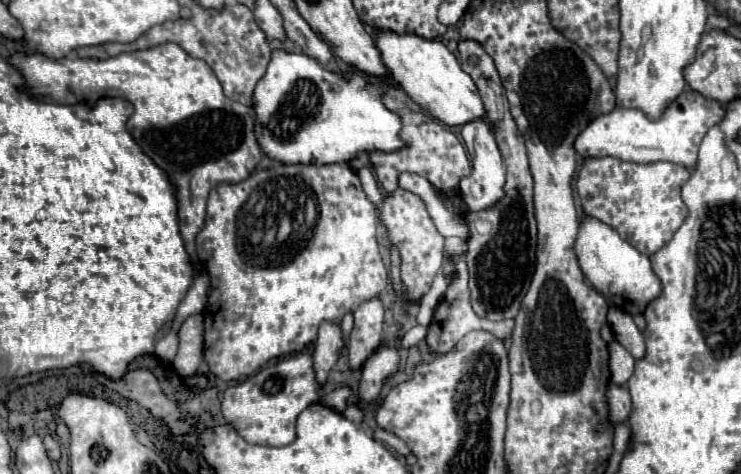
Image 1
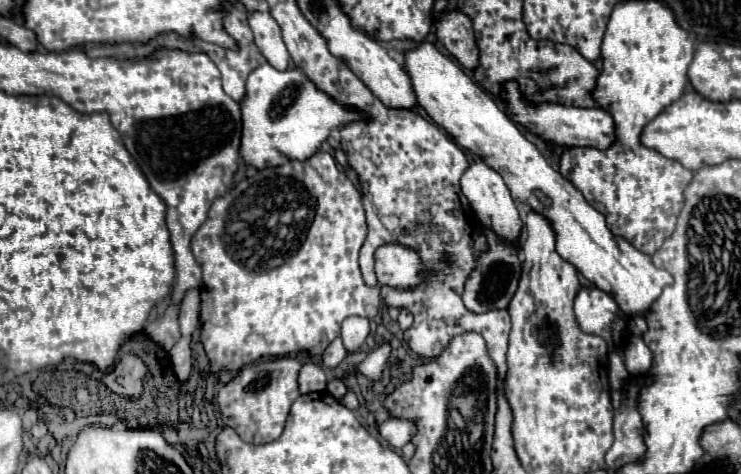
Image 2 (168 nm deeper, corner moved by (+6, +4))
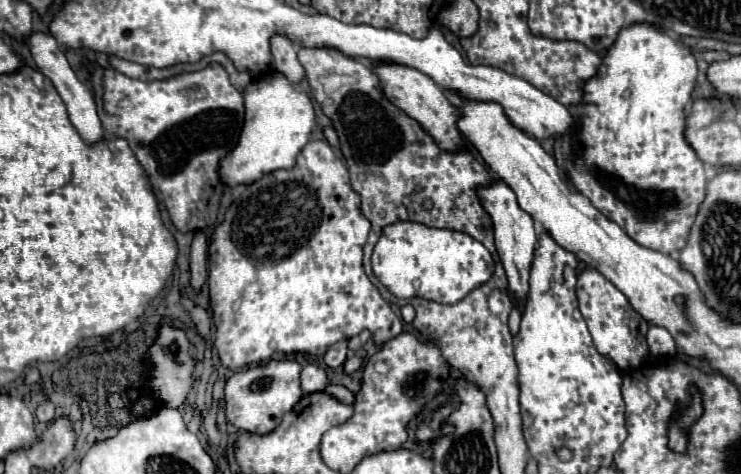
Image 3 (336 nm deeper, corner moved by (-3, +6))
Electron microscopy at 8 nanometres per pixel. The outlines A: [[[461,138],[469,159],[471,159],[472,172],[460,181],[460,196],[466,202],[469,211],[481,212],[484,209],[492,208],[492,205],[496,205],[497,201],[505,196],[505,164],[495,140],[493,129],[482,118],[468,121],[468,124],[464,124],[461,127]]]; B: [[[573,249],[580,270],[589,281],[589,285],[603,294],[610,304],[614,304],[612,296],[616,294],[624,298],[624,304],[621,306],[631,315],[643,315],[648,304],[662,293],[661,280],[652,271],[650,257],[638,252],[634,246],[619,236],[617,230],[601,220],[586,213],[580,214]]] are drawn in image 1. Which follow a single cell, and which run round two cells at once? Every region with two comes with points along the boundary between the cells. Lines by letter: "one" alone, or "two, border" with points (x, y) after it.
A: one
B: one

